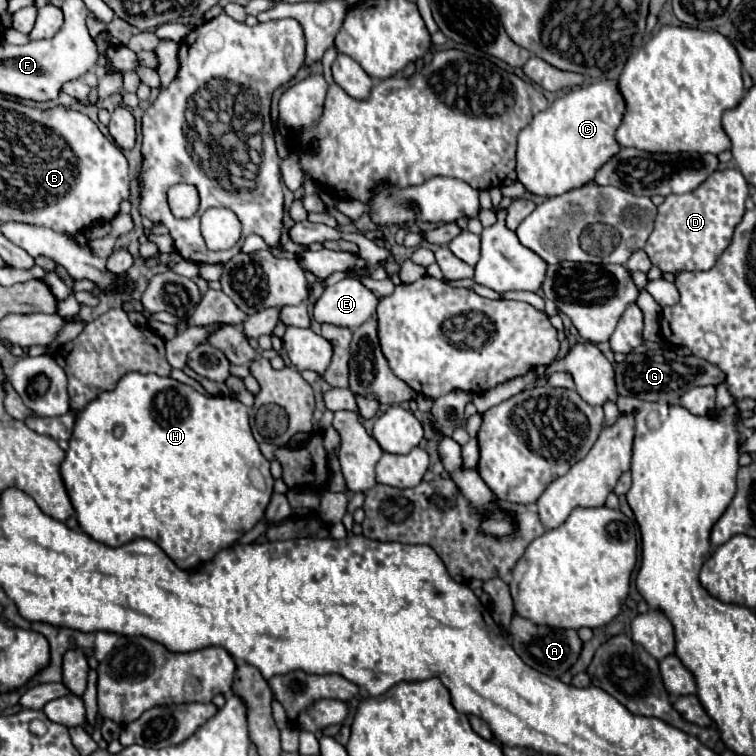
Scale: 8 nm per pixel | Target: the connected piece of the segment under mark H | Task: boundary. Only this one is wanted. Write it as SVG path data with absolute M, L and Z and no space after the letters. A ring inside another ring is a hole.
M129 373L123 375L117 383L117 387L113 391L101 391L101 395L97 395L97 399L93 399L93 403L89 403L89 407L83 407L81 411L77 411L75 415L75 425L73 425L73 435L69 439L69 449L67 449L67 457L61 465L61 477L65 481L67 493L71 497L71 503L77 511L77 521L81 525L81 529L91 535L95 541L105 543L107 547L121 547L133 539L145 537L155 541L179 567L183 569L191 569L195 567L199 561L209 561L213 559L213 555L229 545L233 545L243 533L251 531L265 515L265 509L269 505L269 499L273 495L273 477L269 473L269 461L261 455L259 445L251 433L251 425L249 425L249 413L247 407L235 399L235 397L207 397L199 391L195 391L193 387L179 383L171 377L159 377L153 373ZM115 425L123 425L125 433L121 437L113 435L113 427ZM251 467L259 469L259 473L263 475L265 481L265 489L257 489L251 479L249 479L249 471Z

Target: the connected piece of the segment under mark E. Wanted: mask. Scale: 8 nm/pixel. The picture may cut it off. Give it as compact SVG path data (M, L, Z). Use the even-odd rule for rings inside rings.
M343 279L323 291L315 303L315 319L319 323L355 329L375 315L377 303L379 297L359 279Z

